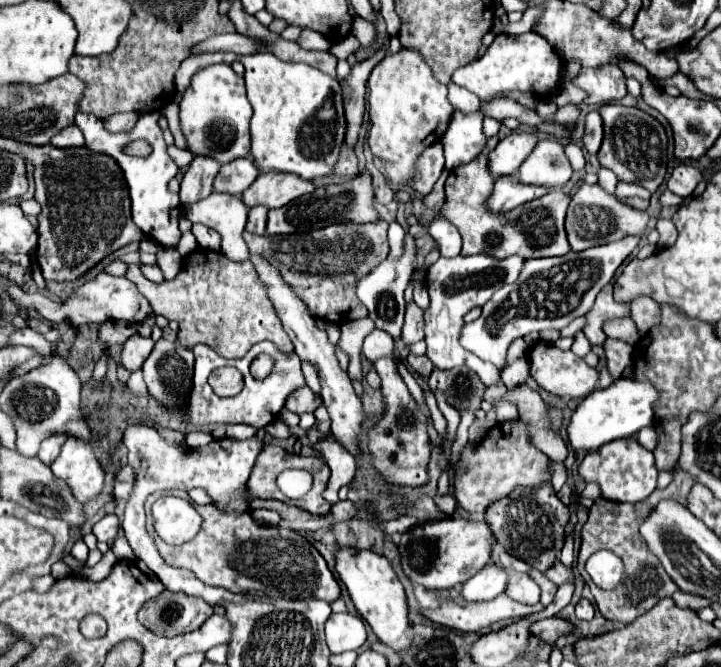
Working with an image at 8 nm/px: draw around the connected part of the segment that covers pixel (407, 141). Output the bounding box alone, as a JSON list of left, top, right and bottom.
[368,47,452,187]

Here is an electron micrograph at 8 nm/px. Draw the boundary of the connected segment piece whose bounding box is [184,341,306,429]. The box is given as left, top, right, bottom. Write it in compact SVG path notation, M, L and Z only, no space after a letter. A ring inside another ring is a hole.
M268 341L256 343L242 359L224 359L216 351L212 351L208 345L196 345L192 351L194 351L194 357L196 357L196 365L194 365L194 377L192 377L192 391L190 391L188 403L184 407L184 421L190 423L190 425L246 423L246 425L252 425L256 429L262 429L262 427L266 427L268 423L272 423L278 417L278 413L284 407L284 401L292 393L292 389L306 385L302 369L300 369L300 359L296 359L296 353L280 355L280 351L276 351L276 347L272 343L268 343ZM260 353L266 353L266 355L272 357L274 369L266 379L256 381L250 375L248 367L256 359L256 355L260 355ZM224 365L232 365L238 371L244 373L244 389L242 389L242 393L238 393L234 397L218 397L212 391L212 387L208 385L208 375L216 367L224 367Z

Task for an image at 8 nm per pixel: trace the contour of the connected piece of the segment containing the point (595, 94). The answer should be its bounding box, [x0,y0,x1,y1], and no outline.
[574,65,626,105]

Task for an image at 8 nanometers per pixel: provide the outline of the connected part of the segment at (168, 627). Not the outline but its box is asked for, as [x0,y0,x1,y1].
[138,589,214,637]

